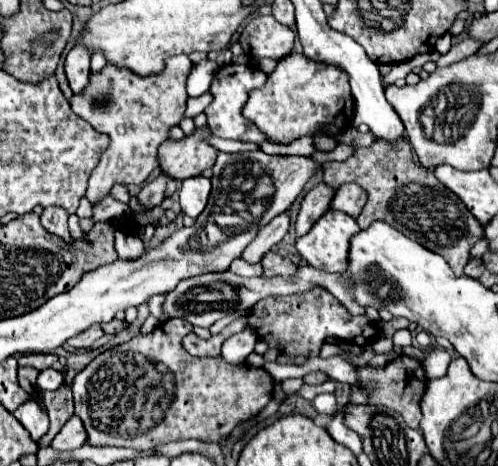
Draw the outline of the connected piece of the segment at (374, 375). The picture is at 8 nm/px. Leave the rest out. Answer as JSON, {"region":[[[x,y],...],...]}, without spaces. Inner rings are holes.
{"region":[[[398,356],[396,360],[392,360],[390,364],[386,364],[384,368],[360,368],[360,386],[364,386],[364,390],[372,390],[372,394],[376,394],[376,404],[384,404],[388,408],[394,408],[398,414],[402,414],[404,422],[410,428],[420,430],[418,422],[420,422],[420,398],[426,386],[426,376],[422,370],[422,364],[408,358],[408,356]]]}

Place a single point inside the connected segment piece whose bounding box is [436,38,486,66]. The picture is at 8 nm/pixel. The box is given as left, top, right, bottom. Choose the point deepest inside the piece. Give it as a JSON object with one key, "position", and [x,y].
{"position":[464,48]}

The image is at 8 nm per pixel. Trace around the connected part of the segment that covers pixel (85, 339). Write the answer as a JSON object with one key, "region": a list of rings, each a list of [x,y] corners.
{"region":[[[90,326],[88,330],[84,330],[82,334],[78,334],[78,336],[74,336],[74,338],[70,338],[66,344],[68,346],[72,346],[74,350],[88,350],[100,336],[102,336],[104,332],[102,332],[102,328],[100,326]]]}

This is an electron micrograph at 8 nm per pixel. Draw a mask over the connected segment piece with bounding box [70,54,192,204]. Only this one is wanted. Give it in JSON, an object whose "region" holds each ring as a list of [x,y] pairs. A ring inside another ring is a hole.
{"region":[[[186,54],[166,58],[164,70],[150,76],[138,76],[128,68],[118,68],[112,62],[106,62],[100,72],[90,74],[88,86],[70,98],[74,114],[110,138],[110,144],[88,182],[86,198],[90,204],[98,204],[104,196],[108,196],[114,184],[142,184],[150,172],[158,168],[158,146],[168,140],[168,130],[184,118],[188,98],[186,76],[190,68],[192,62]],[[98,100],[102,100],[102,104],[98,104]]]}

